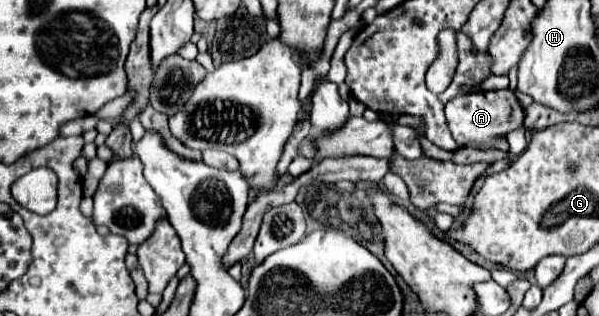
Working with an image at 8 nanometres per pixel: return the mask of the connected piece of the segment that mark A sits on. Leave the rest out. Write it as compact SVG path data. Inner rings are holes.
M512 89L480 91L480 93L470 93L466 97L454 97L452 101L448 101L446 103L446 121L448 121L450 133L460 149L472 147L472 149L488 151L488 149L492 149L494 139L500 139L500 137L506 139L512 131L516 131L524 125L524 109Z

